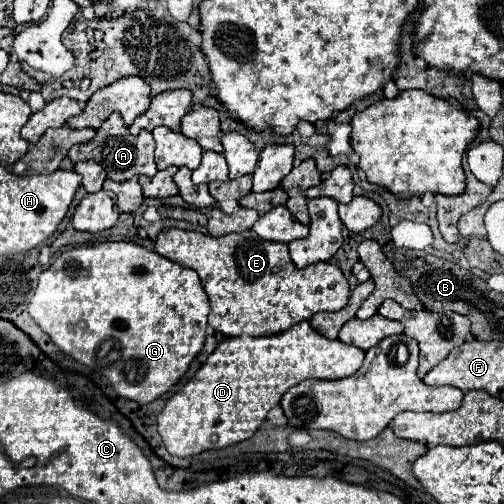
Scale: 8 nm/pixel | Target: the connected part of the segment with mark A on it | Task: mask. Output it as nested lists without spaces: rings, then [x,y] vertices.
[[[110,116],[98,130],[96,130],[96,136],[88,142],[88,144],[80,144],[80,146],[74,146],[68,156],[72,162],[78,162],[78,160],[94,160],[98,162],[110,180],[118,180],[118,182],[124,182],[124,180],[130,180],[134,176],[154,176],[156,174],[156,162],[154,162],[154,138],[150,132],[140,132],[140,136],[132,136],[128,132],[128,128],[124,128],[124,122],[120,120],[120,116]]]

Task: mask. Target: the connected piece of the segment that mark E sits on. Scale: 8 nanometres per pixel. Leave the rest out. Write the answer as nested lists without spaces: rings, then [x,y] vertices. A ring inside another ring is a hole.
[[[170,228],[158,234],[156,252],[184,268],[192,268],[198,272],[202,286],[210,298],[210,316],[208,324],[224,334],[224,336],[272,336],[288,330],[292,324],[302,320],[310,320],[316,312],[336,312],[342,310],[350,298],[350,286],[344,278],[342,270],[330,262],[318,262],[314,266],[298,270],[288,254],[286,244],[260,240],[252,230],[242,234],[226,234],[226,236],[206,236],[200,232],[186,232],[178,228]]]

